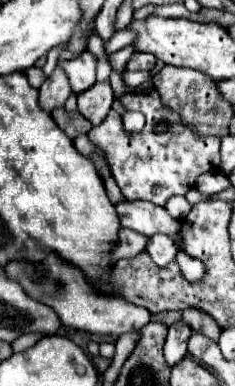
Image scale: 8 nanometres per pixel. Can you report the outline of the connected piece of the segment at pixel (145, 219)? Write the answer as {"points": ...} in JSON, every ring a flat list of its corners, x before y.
{"points":[[138,200,138,202,122,202,116,206,116,210,124,228,130,228,144,236,164,234,174,240,178,250,182,250,182,244,178,242,178,230,182,222,172,218,164,208,154,206,146,200]]}

